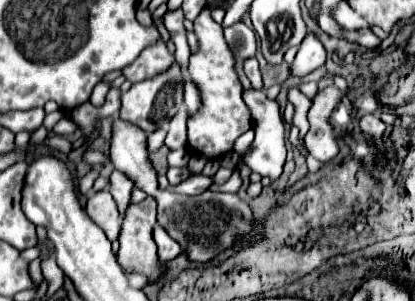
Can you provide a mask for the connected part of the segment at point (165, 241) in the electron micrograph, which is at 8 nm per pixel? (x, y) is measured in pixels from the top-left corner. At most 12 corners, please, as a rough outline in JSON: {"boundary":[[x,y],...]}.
{"boundary":[[154,226],[152,238],[160,262],[174,260],[182,252],[178,242]]}

